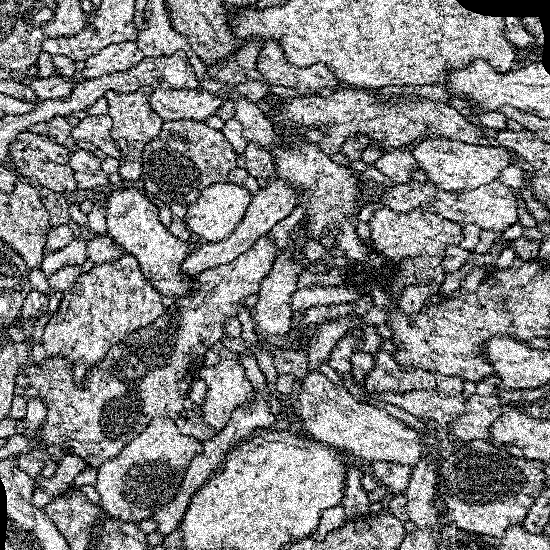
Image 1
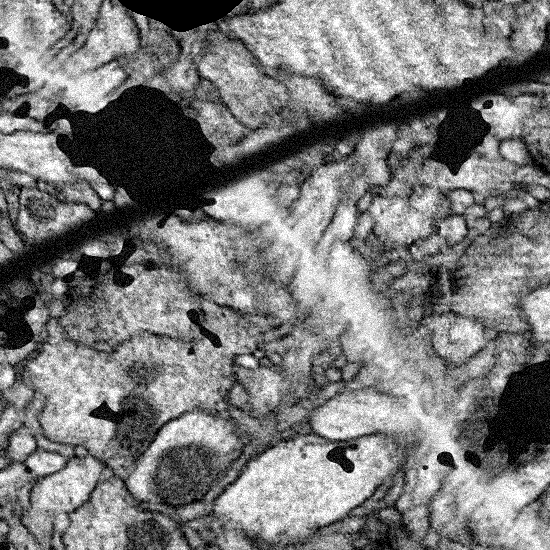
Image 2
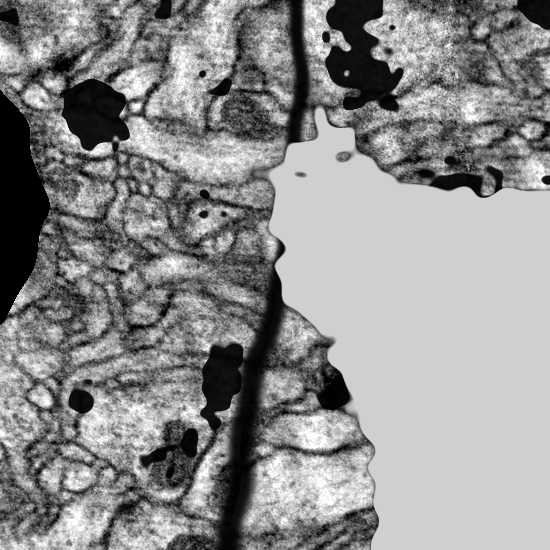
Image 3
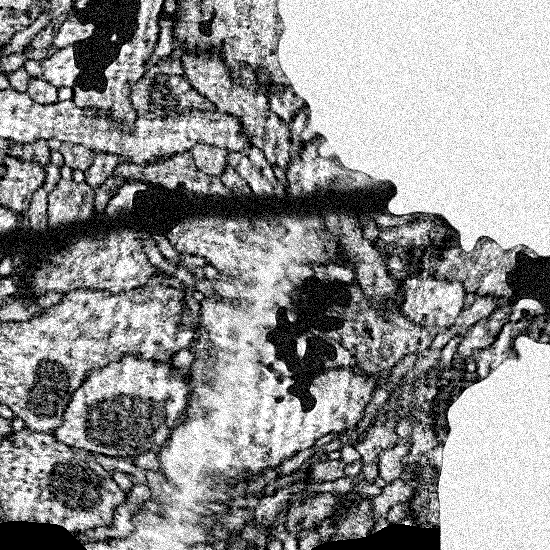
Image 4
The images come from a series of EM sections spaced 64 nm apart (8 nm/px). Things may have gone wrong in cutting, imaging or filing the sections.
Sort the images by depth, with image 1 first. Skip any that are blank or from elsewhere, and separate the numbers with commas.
1, 2, 4, 3

